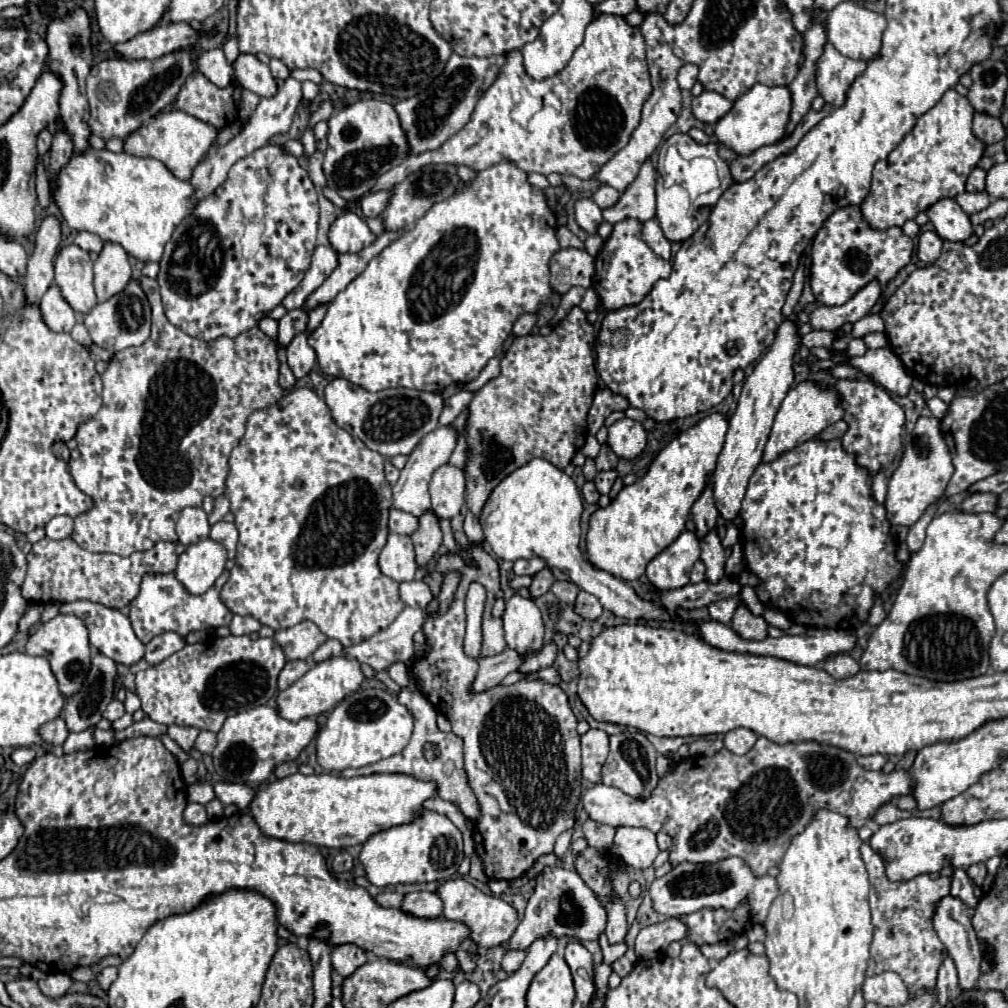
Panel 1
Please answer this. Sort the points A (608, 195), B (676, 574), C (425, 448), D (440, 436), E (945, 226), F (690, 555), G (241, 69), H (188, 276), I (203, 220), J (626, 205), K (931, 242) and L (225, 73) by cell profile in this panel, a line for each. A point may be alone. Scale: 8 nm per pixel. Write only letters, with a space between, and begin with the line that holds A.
A
B F
C D
E
G
H I
J
K
L

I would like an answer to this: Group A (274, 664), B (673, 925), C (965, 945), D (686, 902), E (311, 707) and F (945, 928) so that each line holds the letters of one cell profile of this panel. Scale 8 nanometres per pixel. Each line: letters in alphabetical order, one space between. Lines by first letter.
A
B
C F
D
E

